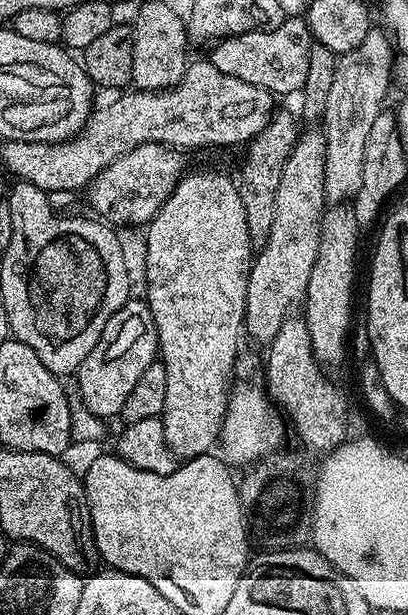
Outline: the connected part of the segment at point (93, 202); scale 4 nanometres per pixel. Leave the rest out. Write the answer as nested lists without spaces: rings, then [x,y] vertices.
[[[139,144],[139,148],[131,148],[119,160],[115,160],[95,180],[89,183],[89,206],[94,215],[100,216],[106,223],[114,227],[144,227],[163,208],[163,204],[173,194],[177,182],[186,173],[186,155],[171,146],[155,144]]]

